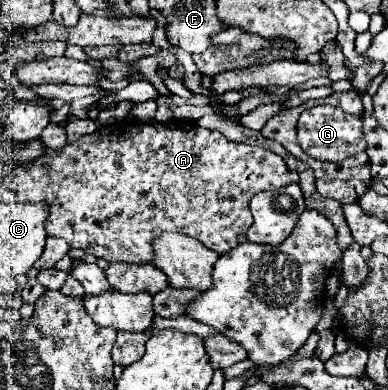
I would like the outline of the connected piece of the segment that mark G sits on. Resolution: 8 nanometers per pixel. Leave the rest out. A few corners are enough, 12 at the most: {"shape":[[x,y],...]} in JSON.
{"shape":[[335,106],[299,116],[311,158],[341,162],[367,147],[361,118]]}

